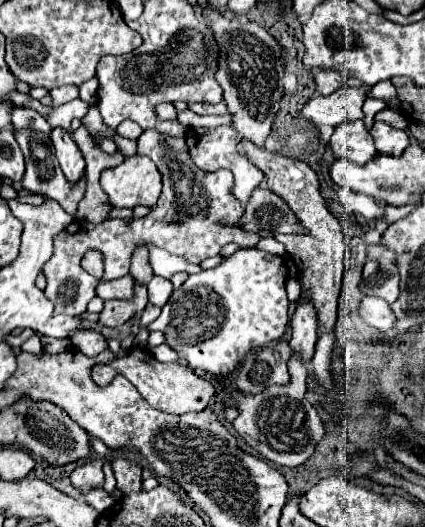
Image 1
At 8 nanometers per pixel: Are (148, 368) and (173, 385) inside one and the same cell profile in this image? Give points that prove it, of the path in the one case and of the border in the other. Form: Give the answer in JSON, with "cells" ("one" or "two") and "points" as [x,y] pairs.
{"cells":"one","points":[[155,379],[166,390]]}

